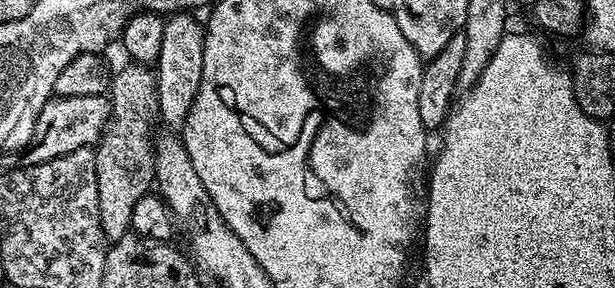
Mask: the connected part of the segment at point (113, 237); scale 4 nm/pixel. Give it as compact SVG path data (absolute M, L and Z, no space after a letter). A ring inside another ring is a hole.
M135 62L127 65L110 80L112 118L100 143L95 149L96 177L98 178L98 218L105 241L115 242L127 236L134 218L134 206L138 198L149 195L154 174L154 131L151 120L159 117L156 77L147 67Z

